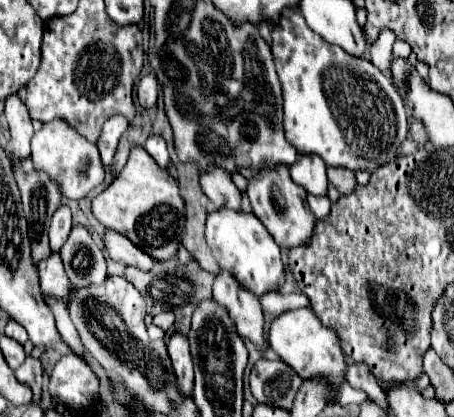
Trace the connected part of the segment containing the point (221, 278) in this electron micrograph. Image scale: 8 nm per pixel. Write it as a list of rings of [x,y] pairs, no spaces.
[[[222,271],[214,281],[214,299],[228,311],[228,315],[232,315],[242,337],[248,337],[258,345],[258,349],[266,347],[266,337],[262,331],[264,313],[258,299],[252,297],[250,291],[244,291],[240,283],[236,283],[236,279]]]

